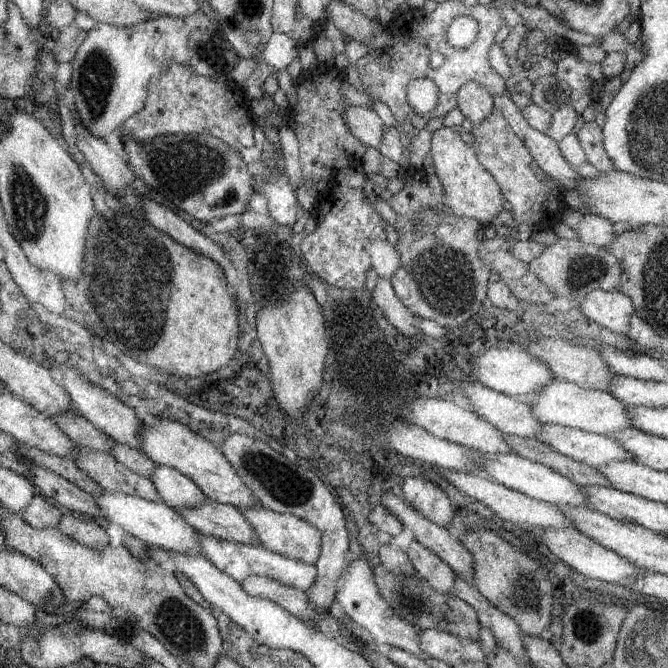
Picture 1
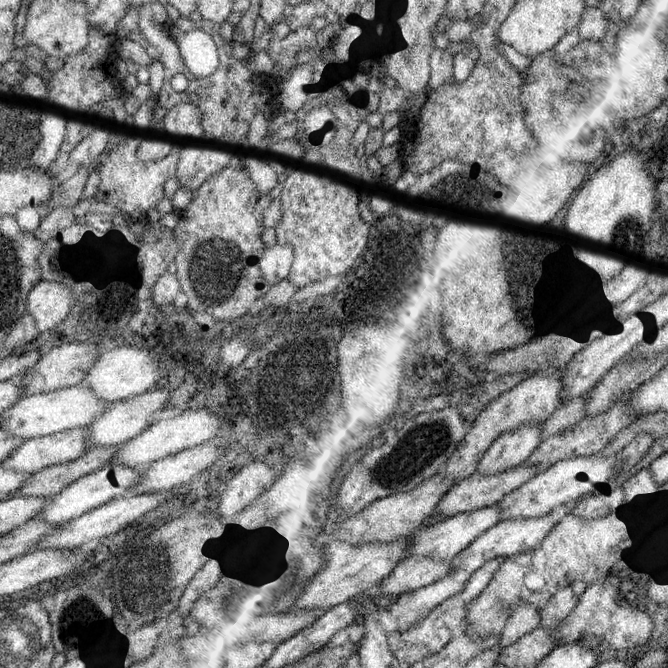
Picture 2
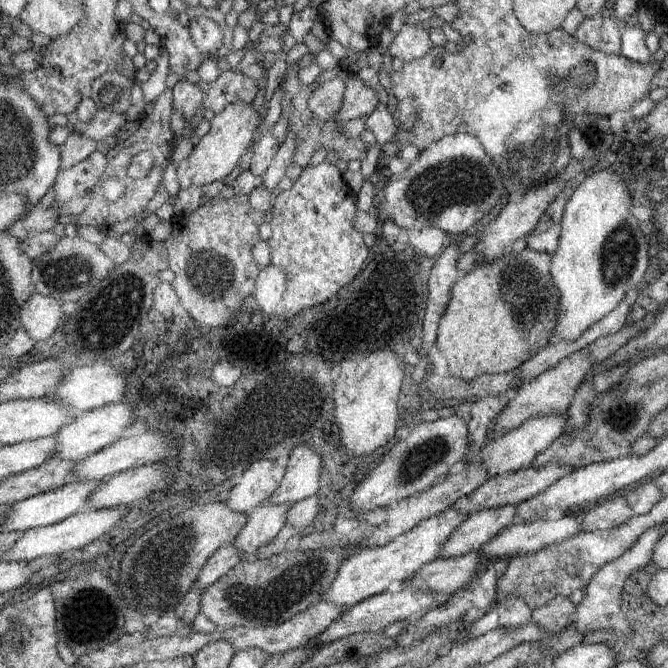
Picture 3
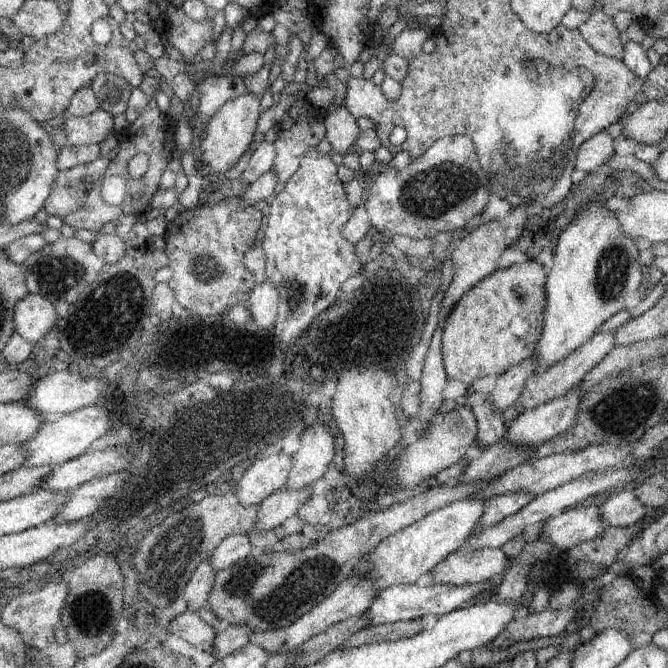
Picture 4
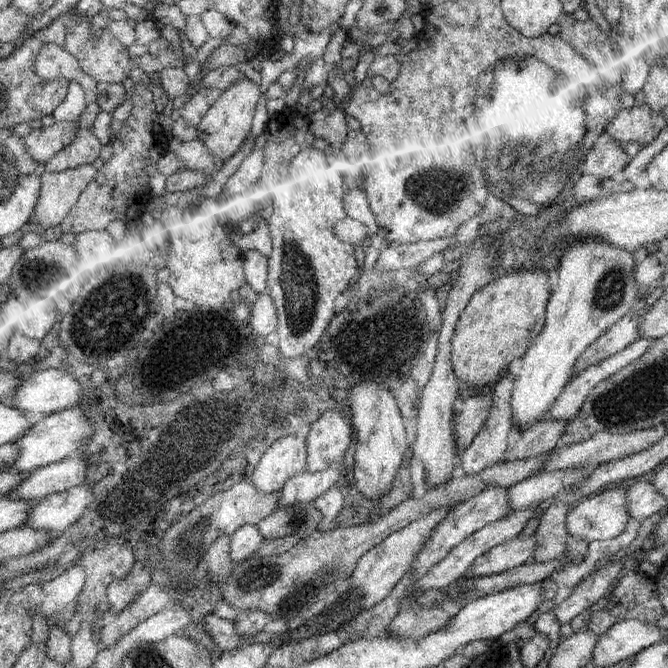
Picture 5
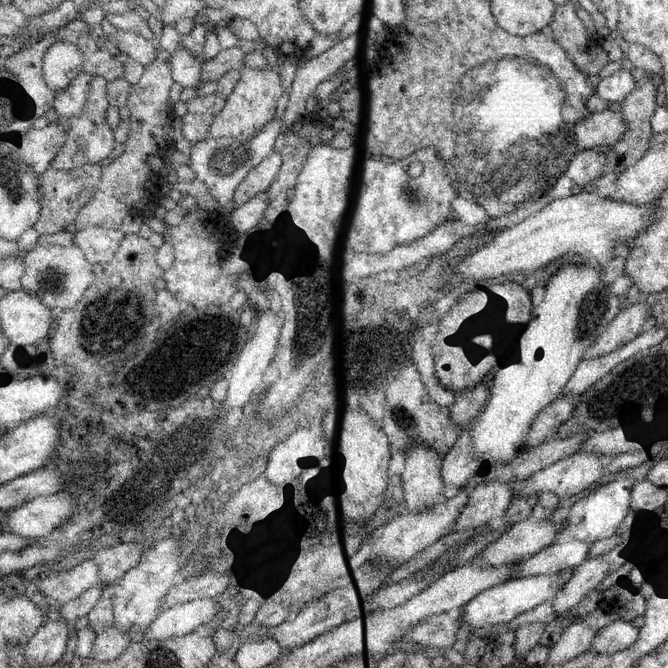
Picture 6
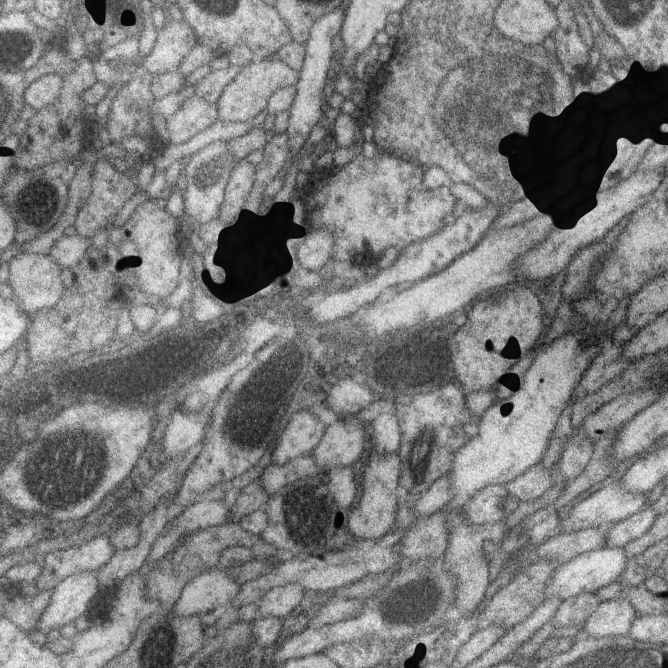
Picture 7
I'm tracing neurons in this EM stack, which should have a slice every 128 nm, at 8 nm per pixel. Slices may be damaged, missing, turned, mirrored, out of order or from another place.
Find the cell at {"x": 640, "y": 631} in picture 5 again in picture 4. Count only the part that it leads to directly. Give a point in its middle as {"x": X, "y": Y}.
{"x": 594, "y": 661}

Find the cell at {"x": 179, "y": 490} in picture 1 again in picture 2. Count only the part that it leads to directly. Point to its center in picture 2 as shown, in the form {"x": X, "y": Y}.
{"x": 513, "y": 450}

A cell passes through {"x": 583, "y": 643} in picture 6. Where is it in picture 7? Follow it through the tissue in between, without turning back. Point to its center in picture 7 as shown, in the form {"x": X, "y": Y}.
{"x": 614, "y": 619}

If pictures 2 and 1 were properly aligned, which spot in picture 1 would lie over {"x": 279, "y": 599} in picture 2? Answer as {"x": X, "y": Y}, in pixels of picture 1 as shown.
{"x": 390, "y": 610}

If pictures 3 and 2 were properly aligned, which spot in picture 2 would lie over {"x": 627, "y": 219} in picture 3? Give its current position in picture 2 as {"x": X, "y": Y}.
{"x": 625, "y": 236}

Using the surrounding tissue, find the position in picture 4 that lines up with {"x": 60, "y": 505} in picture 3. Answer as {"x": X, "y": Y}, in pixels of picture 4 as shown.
{"x": 60, "y": 505}

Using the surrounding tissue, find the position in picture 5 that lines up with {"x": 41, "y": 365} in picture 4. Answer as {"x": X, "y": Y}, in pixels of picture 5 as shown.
{"x": 47, "y": 362}

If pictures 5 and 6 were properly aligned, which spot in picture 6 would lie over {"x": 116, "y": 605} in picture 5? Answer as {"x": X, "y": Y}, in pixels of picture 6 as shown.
{"x": 122, "y": 608}

